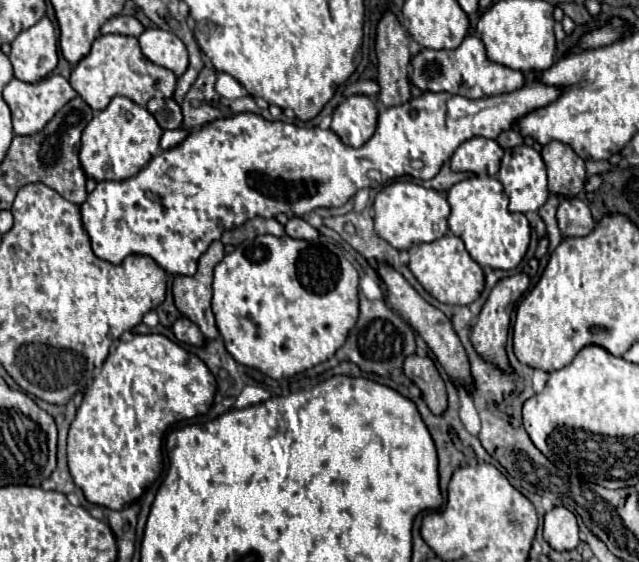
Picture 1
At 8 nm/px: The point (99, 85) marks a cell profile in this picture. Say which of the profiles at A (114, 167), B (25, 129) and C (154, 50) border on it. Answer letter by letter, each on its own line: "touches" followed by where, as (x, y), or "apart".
A: touches (122, 96)
B: touches (72, 87)
C: touches (153, 61)

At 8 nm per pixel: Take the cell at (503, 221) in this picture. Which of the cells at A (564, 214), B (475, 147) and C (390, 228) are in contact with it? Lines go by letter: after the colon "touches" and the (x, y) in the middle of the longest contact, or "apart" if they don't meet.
A: apart
B: touches (484, 175)
C: touches (449, 214)

